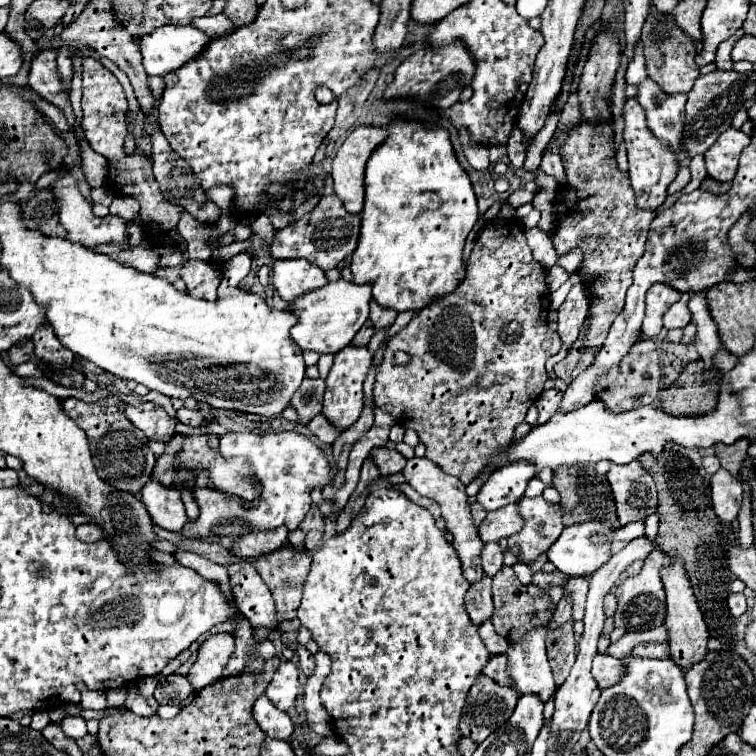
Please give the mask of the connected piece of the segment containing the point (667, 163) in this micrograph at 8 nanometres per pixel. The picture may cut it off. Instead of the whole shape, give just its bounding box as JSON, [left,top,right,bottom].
[624,98,680,210]

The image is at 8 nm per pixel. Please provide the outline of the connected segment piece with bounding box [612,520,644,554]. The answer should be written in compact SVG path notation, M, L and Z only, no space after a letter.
M632 522L632 524L626 524L624 528L616 528L614 532L614 542L612 542L612 552L616 554L618 550L622 550L628 542L632 542L634 538L642 536L644 534L644 522Z

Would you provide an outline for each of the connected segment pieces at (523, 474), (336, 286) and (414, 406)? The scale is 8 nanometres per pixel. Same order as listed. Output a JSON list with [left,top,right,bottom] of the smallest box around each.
[[476,462,534,512],[290,280,372,354],[374,218,562,484]]

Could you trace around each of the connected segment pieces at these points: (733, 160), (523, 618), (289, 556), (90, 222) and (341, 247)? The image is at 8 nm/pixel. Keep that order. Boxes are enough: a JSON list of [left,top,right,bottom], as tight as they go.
[[704,128,750,182],[492,566,556,642],[254,546,312,624],[52,172,128,248],[272,194,360,270]]

